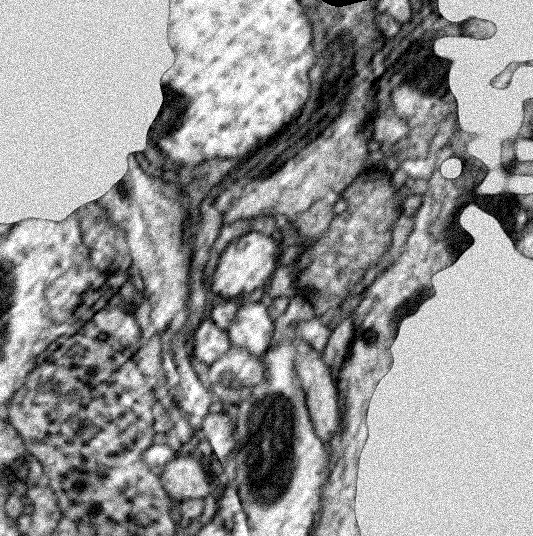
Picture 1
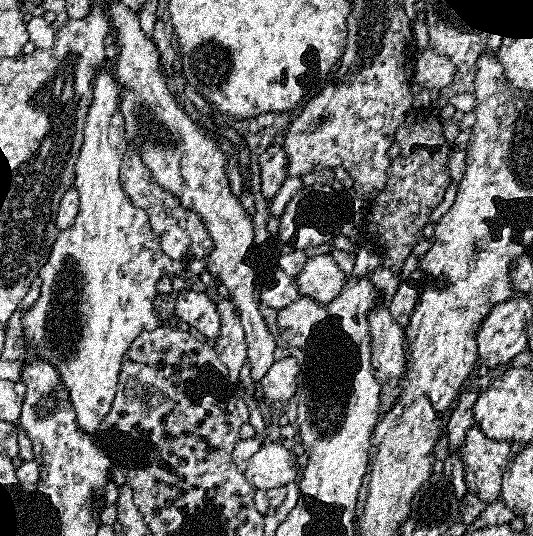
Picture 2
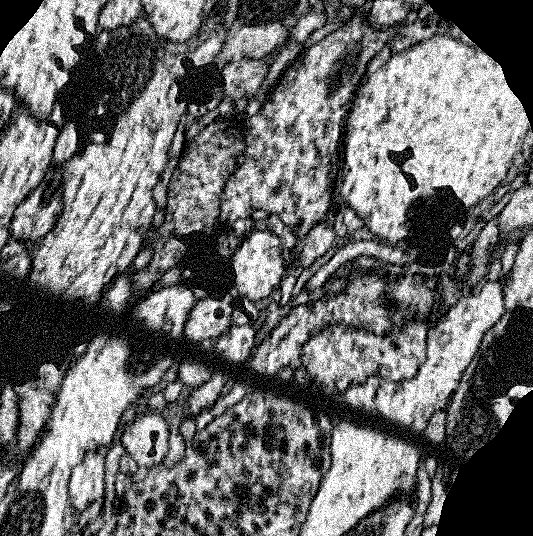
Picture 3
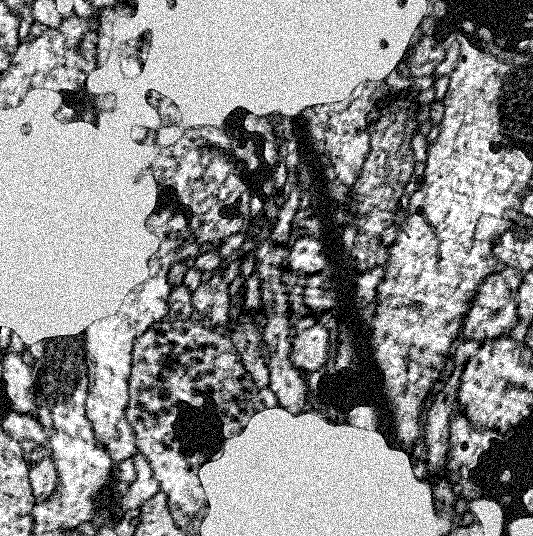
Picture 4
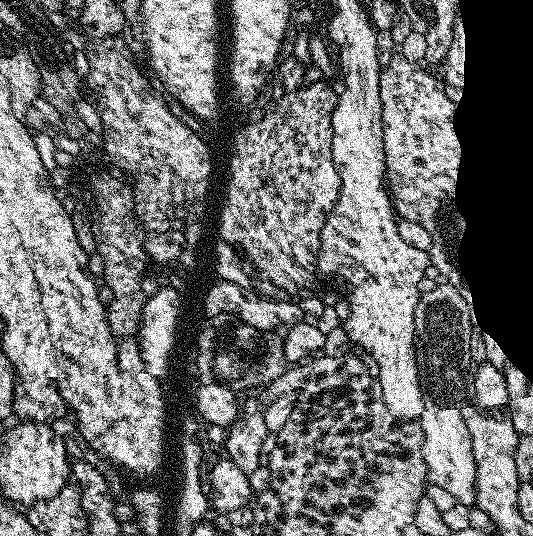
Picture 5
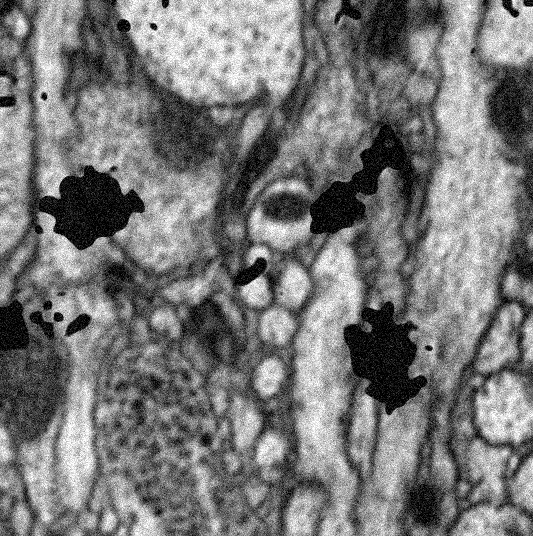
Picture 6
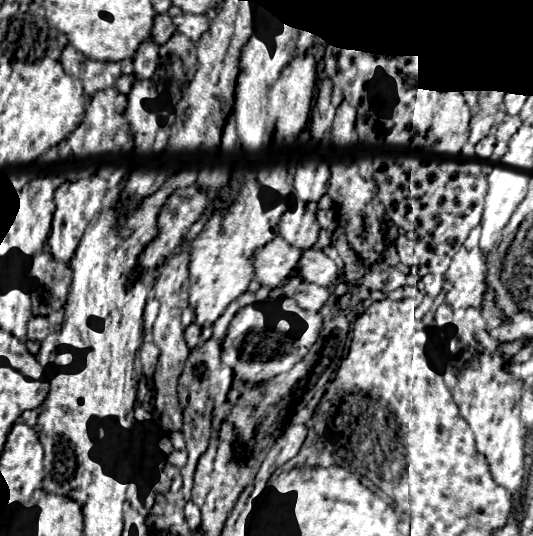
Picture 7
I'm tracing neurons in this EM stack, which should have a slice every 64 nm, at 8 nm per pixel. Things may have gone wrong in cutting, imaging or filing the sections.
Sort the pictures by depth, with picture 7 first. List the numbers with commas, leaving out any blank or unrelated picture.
7, 6, 5, 4, 3, 2, 1

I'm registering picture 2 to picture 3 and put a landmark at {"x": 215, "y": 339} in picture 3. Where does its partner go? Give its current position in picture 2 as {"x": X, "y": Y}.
{"x": 301, "y": 295}

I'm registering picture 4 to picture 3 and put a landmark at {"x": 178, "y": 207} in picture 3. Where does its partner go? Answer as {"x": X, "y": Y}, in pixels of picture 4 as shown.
{"x": 392, "y": 190}

